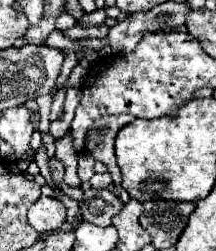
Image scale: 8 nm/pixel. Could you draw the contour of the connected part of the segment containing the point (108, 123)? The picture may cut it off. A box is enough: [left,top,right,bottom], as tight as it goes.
[86,115,134,187]

